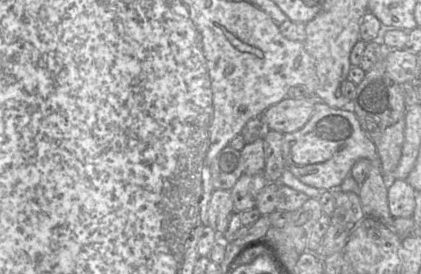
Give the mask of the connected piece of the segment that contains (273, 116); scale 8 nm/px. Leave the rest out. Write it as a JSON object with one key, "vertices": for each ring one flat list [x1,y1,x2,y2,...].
{"vertices":[[307,96,299,99,284,98,263,112,270,130,283,134,301,129,310,119,317,99]]}

